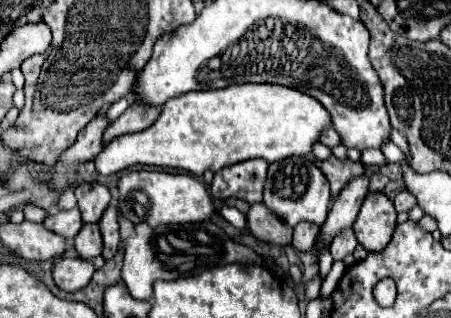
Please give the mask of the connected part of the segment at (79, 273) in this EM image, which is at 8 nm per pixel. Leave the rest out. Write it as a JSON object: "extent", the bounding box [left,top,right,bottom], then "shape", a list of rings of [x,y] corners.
{"extent":[52,257,94,293],"shape":[[[62,257],[56,261],[54,271],[52,271],[54,283],[62,291],[68,291],[68,293],[74,293],[74,291],[80,291],[82,287],[86,287],[88,281],[92,279],[92,273],[94,273],[92,263],[84,261],[80,257],[76,257],[76,259]]]}

